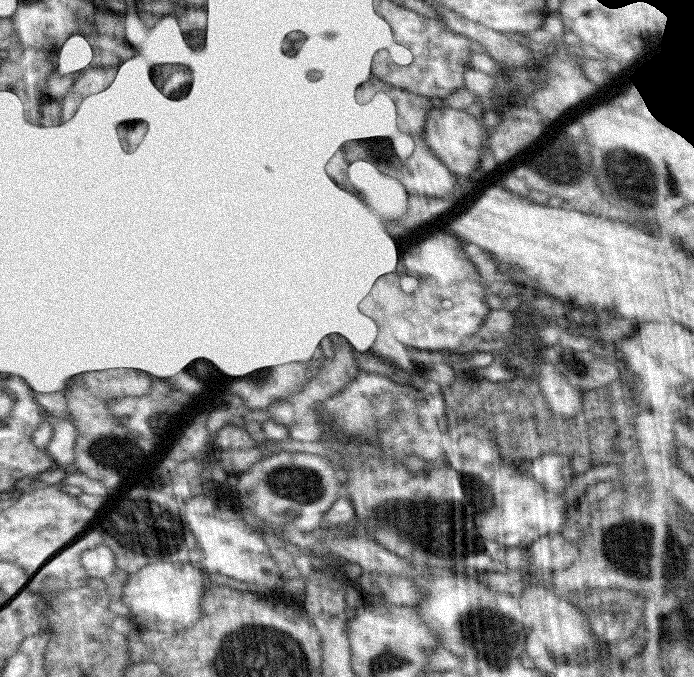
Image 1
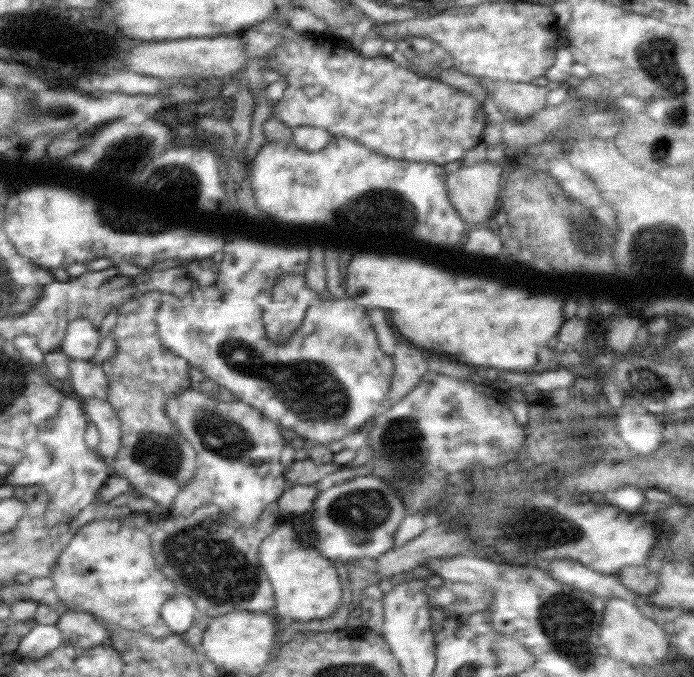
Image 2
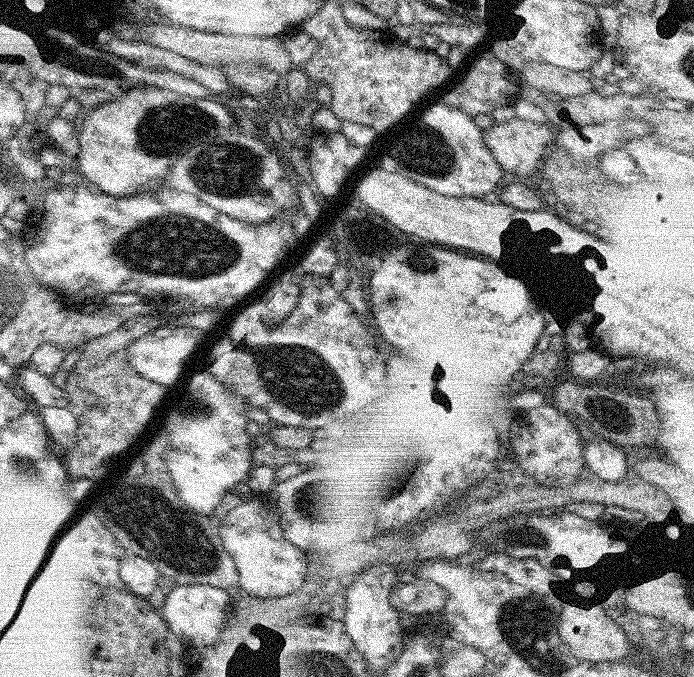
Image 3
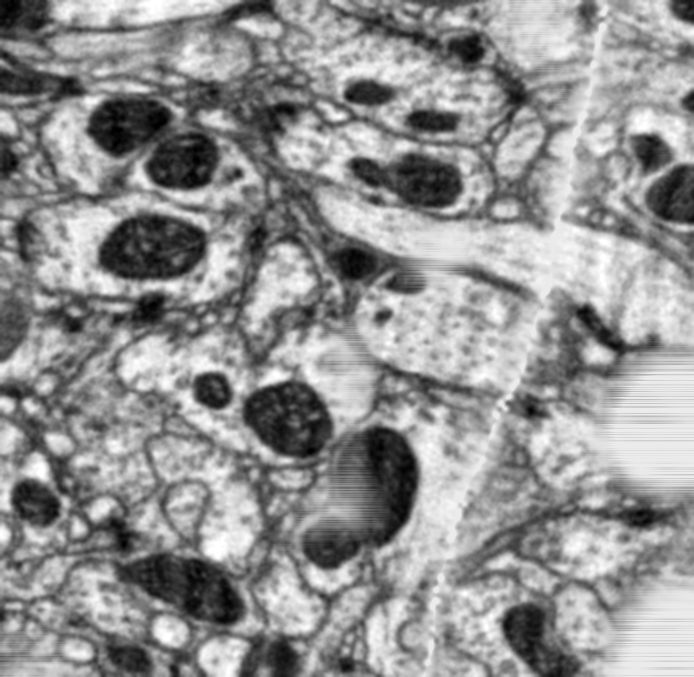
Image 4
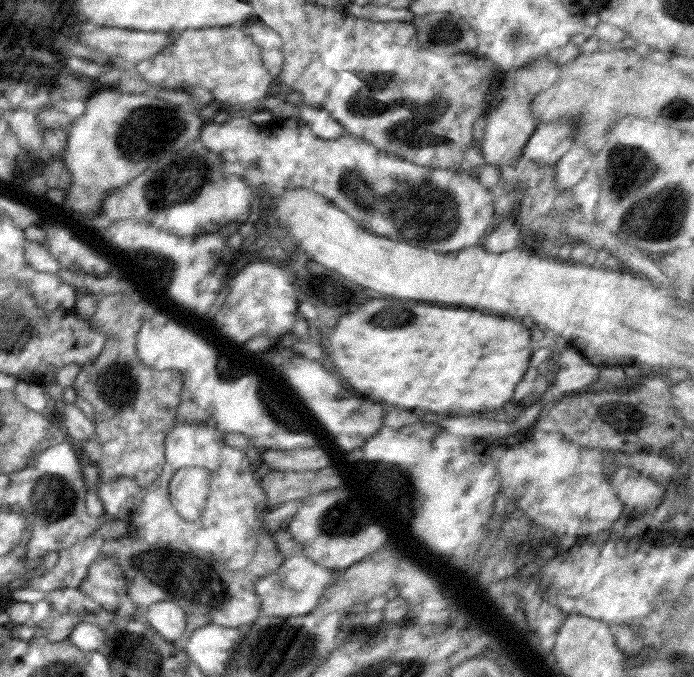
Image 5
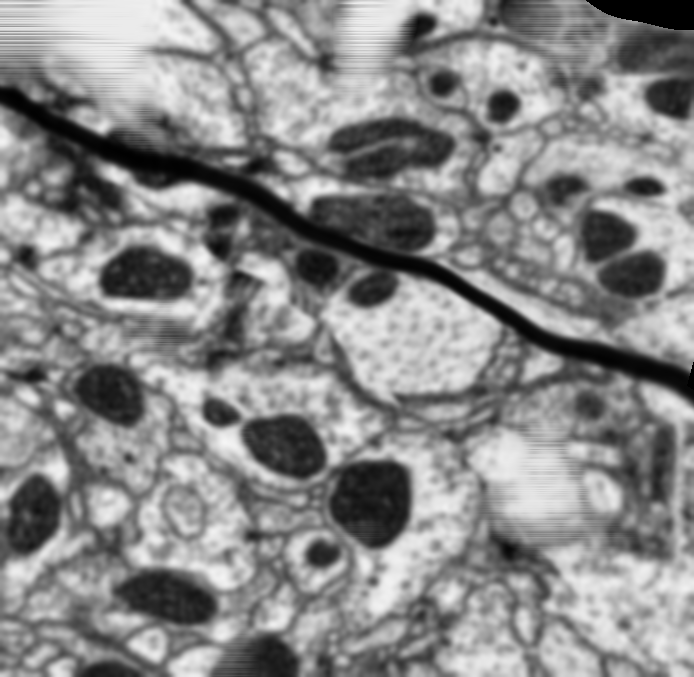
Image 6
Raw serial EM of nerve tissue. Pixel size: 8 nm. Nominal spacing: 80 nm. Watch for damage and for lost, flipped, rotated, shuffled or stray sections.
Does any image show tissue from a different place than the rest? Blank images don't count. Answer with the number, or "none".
none

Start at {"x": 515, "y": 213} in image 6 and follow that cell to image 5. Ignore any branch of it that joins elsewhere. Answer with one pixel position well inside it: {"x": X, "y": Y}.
{"x": 551, "y": 143}

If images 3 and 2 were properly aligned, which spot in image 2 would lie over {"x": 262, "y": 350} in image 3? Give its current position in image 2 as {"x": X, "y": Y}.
{"x": 277, "y": 372}

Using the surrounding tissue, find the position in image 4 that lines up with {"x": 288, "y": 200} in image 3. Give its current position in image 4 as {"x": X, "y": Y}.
{"x": 252, "y": 180}

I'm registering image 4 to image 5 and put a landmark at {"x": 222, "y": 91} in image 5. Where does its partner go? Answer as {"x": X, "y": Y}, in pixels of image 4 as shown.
{"x": 205, "y": 77}

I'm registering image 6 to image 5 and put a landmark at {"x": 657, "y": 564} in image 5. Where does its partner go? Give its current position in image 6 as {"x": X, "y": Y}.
{"x": 616, "y": 568}

